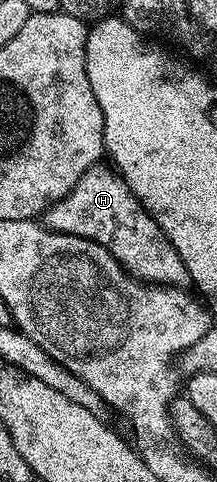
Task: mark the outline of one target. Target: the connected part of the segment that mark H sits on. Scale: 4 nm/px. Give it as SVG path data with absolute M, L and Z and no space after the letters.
M94 165L79 177L75 189L65 199L52 203L43 222L53 231L85 236L103 245L126 267L129 274L147 283L180 287L189 283L189 274L157 222L120 178L112 166Z

